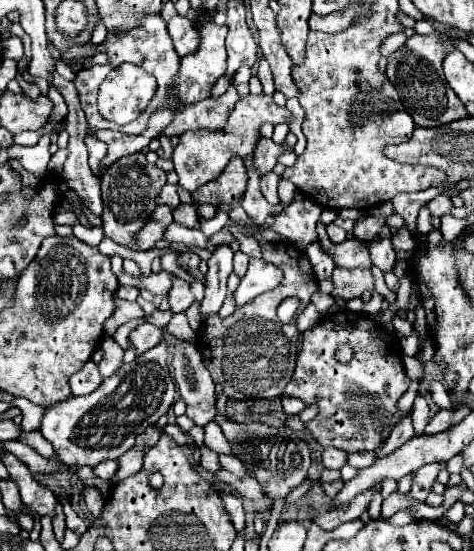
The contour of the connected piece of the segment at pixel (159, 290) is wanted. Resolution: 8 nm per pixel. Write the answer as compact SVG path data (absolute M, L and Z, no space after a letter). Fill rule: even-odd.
M121 271L117 275L119 285L131 285L137 289L147 289L153 295L165 295L171 289L171 277L173 277L173 273L167 273L167 271L151 273L149 277L133 277L133 275L127 275L125 271Z

